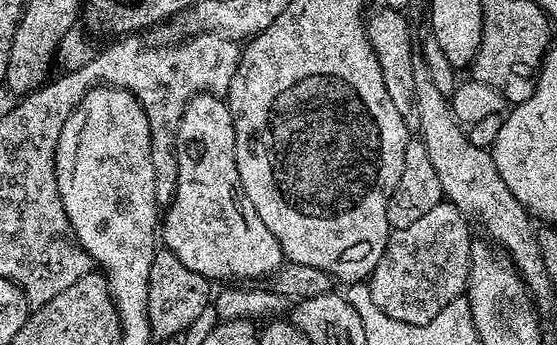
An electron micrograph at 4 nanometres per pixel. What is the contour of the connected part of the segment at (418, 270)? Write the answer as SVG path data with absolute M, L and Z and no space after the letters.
M443 201L413 225L399 231L391 230L384 257L380 257L368 280L374 304L396 321L428 325L444 305L452 305L452 301L463 298L471 273L469 225L460 209Z

